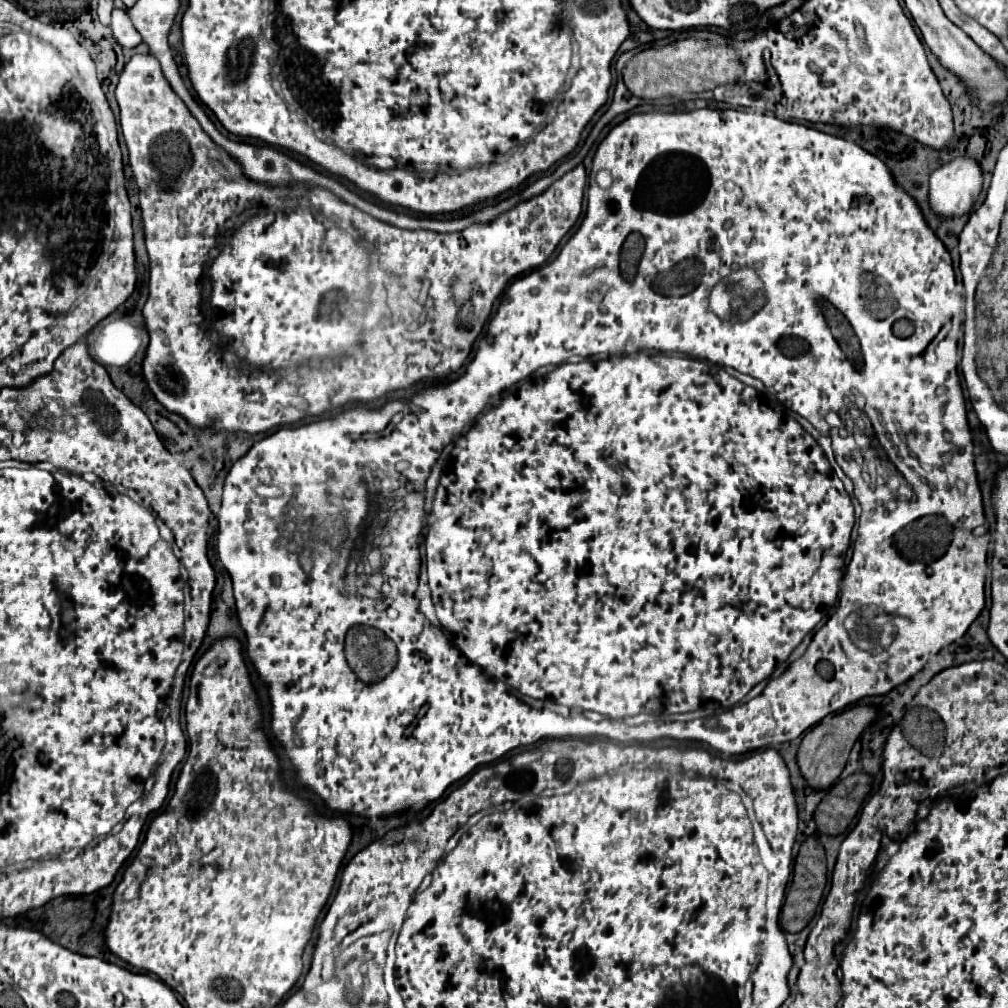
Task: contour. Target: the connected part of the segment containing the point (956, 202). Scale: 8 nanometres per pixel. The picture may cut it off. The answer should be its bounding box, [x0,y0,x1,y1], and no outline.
[929,157,983,215]

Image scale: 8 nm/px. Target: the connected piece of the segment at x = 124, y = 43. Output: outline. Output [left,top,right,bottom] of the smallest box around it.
[111,9,141,49]

